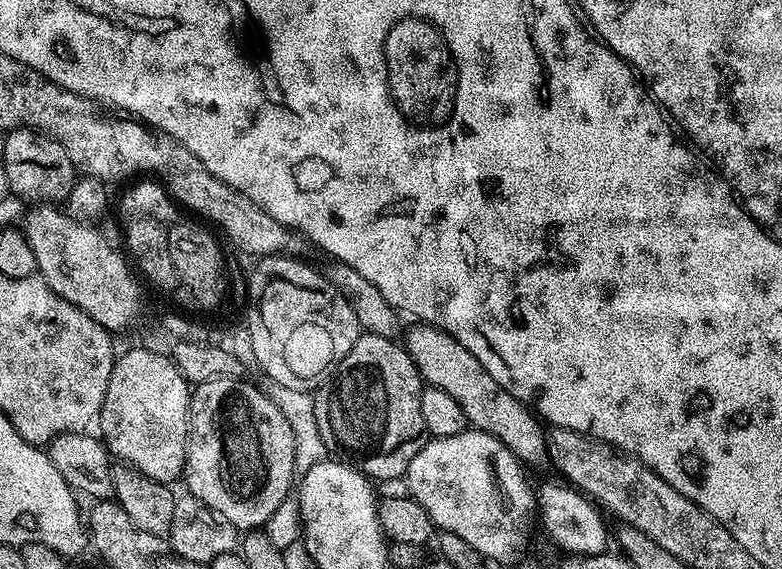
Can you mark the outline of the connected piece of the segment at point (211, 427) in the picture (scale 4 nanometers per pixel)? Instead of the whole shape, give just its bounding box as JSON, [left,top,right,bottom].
[182,378,298,530]

